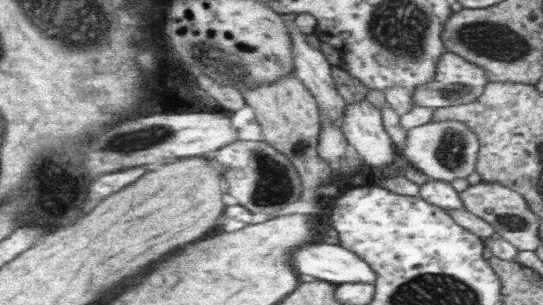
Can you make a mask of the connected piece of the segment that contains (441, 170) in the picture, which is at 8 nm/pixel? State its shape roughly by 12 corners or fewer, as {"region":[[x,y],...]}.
{"region":[[464,122],[407,131],[400,151],[431,179],[465,179],[480,139]]}

